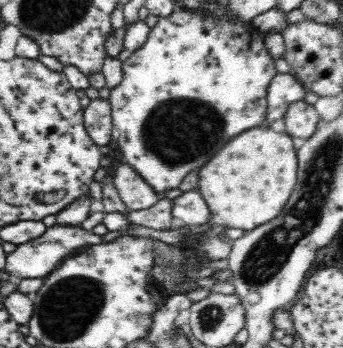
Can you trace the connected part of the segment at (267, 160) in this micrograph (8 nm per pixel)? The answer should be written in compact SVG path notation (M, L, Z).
M260 126L248 133L242 133L240 137L234 137L199 171L198 192L210 209L210 217L206 223L168 231L154 231L141 225L130 224L126 230L107 232L101 237L102 242L111 242L122 233L128 232L146 237L154 236L158 241L183 249L186 245L196 245L202 237L208 237L208 231L214 227L252 231L256 229L256 225L264 225L276 215L280 215L282 207L286 205L296 185L296 151L286 132L278 133Z

